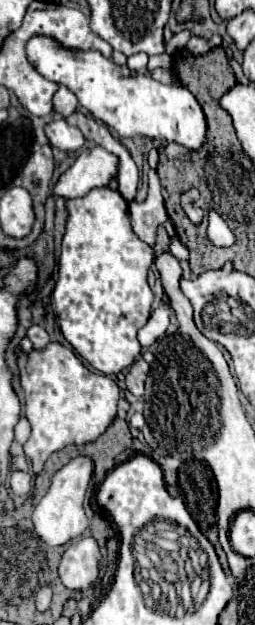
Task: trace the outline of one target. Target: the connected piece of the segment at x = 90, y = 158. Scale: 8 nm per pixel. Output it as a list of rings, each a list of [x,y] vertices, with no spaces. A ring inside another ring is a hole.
[[[90,147],[50,187],[52,197],[76,199],[84,197],[94,187],[104,187],[118,173],[118,159],[102,147]]]

